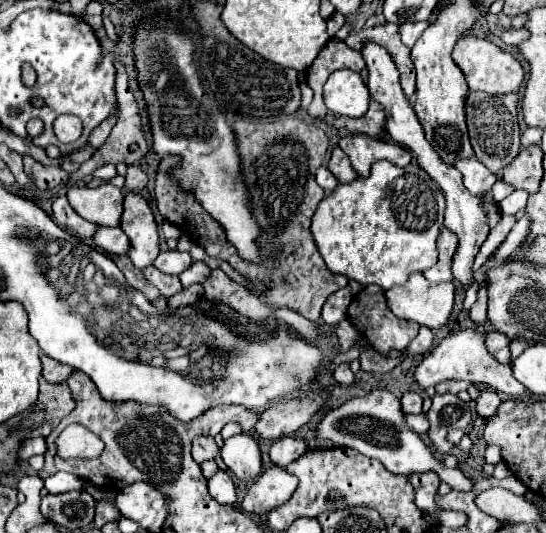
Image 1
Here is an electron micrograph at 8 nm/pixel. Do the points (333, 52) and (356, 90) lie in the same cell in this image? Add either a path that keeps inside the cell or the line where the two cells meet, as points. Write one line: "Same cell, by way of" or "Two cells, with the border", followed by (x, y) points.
Two cells, with the border (327, 112), (323, 100), (323, 86), (328, 77), (334, 71), (339, 71), (340, 69), (351, 69), (360, 74)

